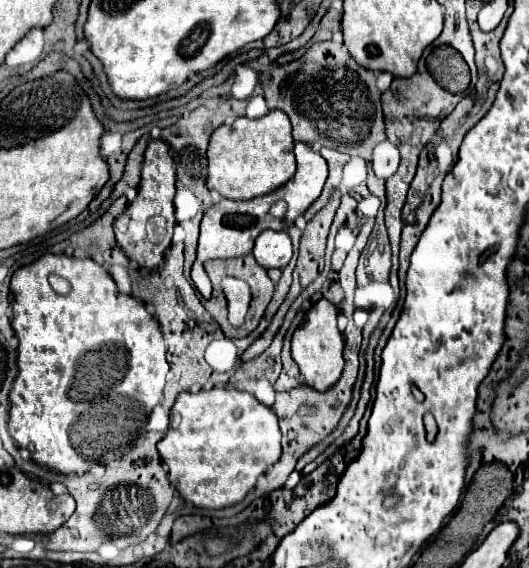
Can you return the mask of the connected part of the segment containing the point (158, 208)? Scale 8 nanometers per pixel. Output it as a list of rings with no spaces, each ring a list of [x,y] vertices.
[[[153,139],[145,151],[145,163],[141,171],[137,199],[129,203],[127,209],[115,221],[115,237],[119,247],[141,269],[153,271],[163,261],[165,249],[171,245],[171,235],[175,227],[173,197],[175,197],[175,169],[173,169],[173,157],[169,155],[169,145],[161,139]]]

